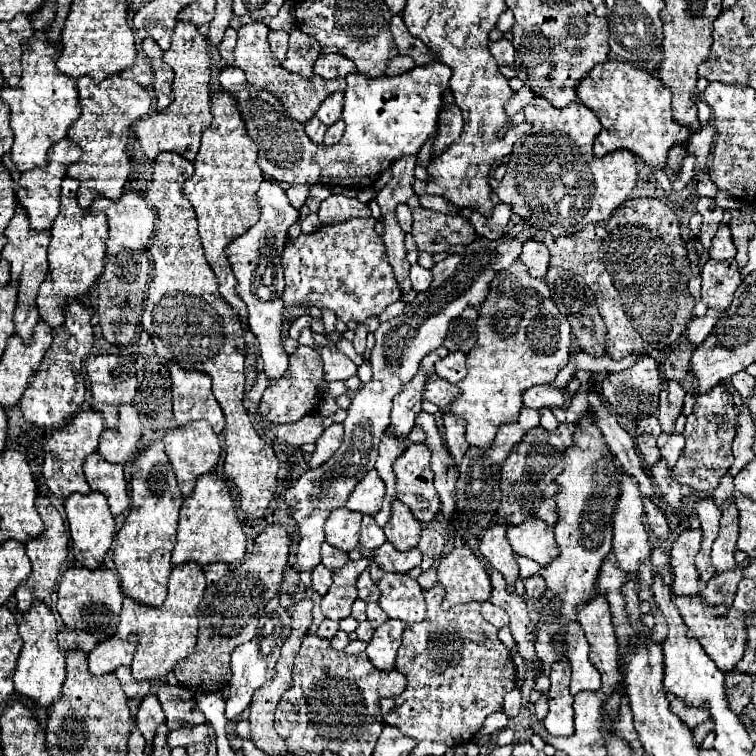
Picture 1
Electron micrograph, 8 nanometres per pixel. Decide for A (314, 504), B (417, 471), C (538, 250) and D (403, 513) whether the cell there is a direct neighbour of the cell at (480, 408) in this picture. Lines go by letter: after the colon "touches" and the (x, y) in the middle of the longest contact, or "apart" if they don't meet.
A: touches (487, 295)
B: apart
C: touches (528, 270)
D: apart

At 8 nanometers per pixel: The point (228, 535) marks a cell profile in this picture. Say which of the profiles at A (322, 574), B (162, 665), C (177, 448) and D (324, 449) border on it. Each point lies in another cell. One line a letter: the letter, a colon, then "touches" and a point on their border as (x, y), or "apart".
A: apart
B: touches (189, 561)
C: touches (196, 480)
D: apart

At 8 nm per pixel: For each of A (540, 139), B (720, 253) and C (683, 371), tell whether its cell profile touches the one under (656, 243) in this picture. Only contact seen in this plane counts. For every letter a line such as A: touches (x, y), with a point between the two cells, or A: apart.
A: touches (589, 223)
B: apart
C: touches (677, 341)

